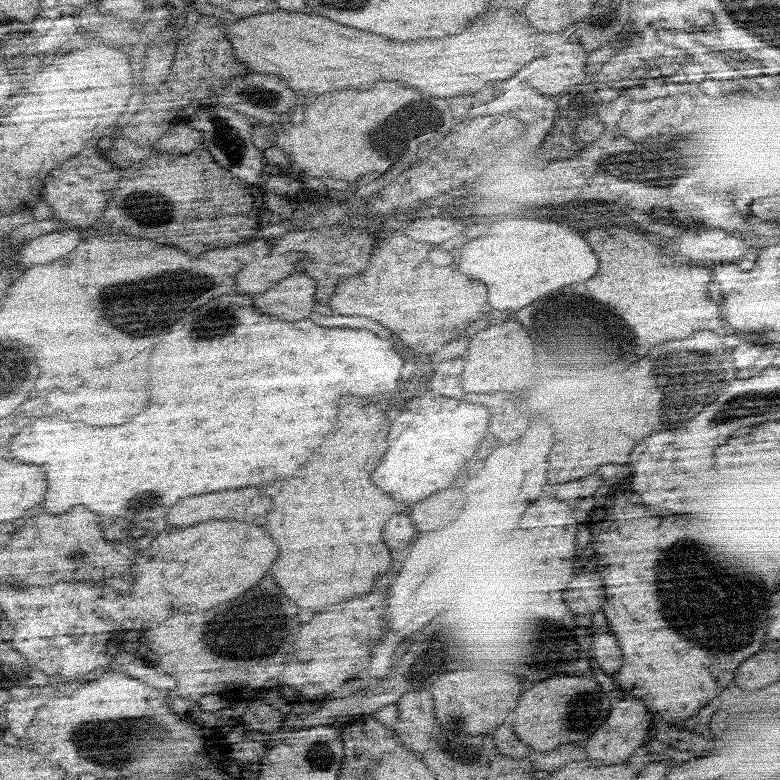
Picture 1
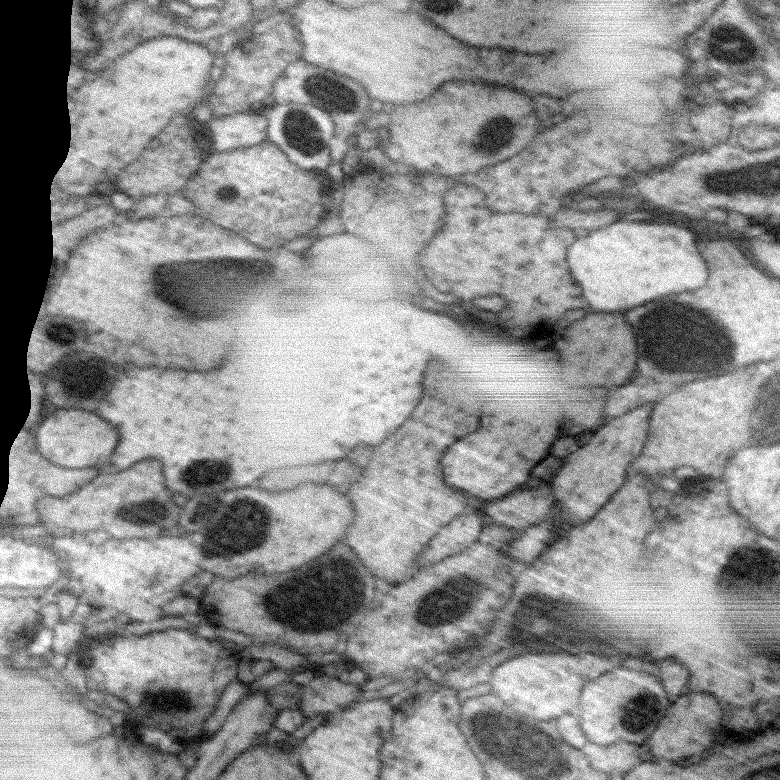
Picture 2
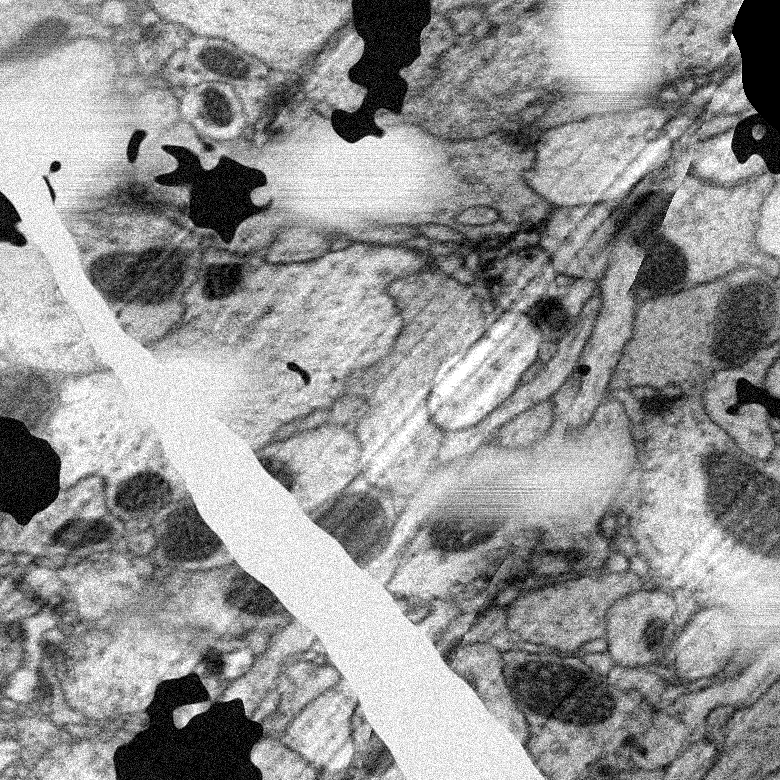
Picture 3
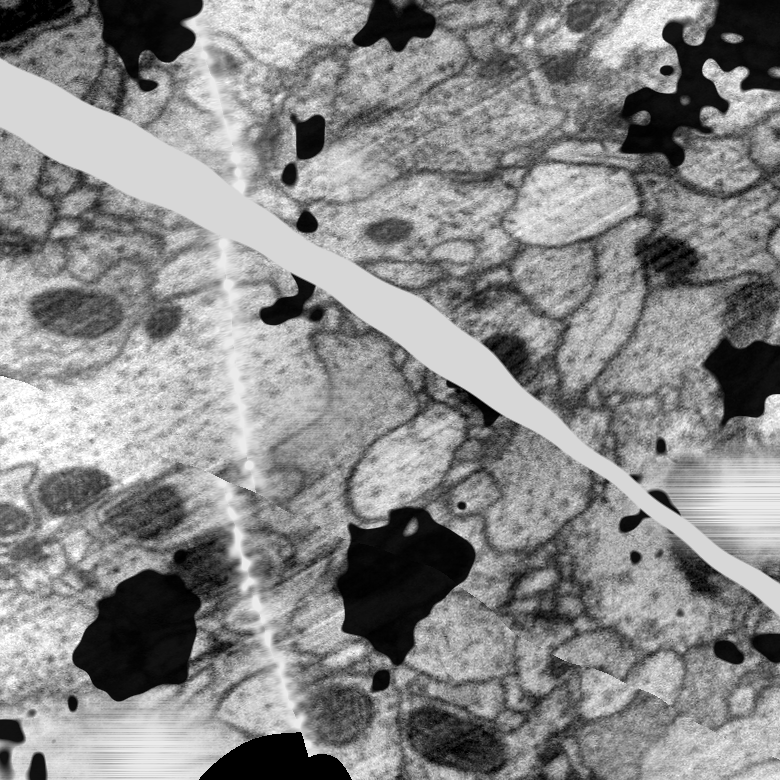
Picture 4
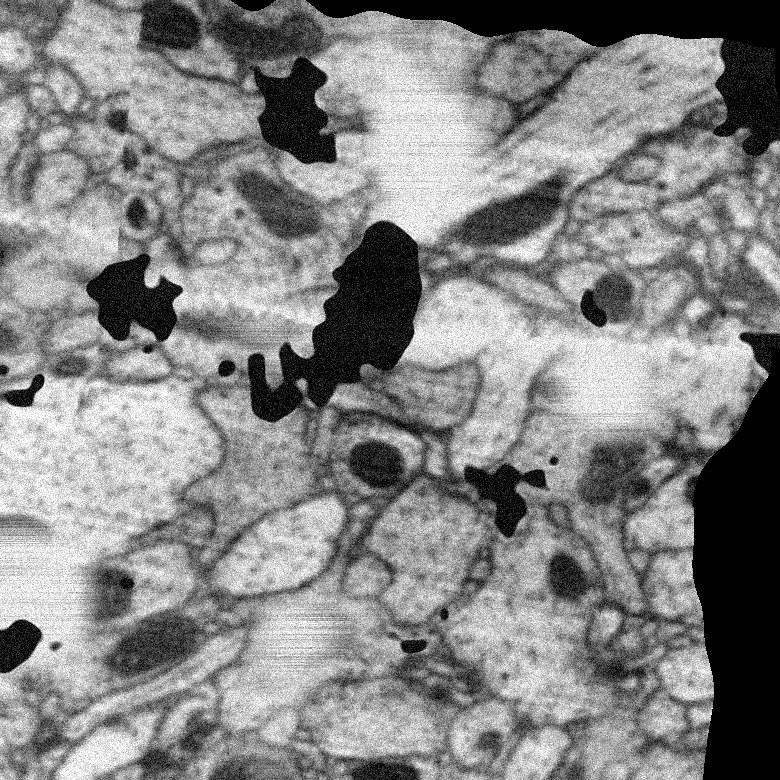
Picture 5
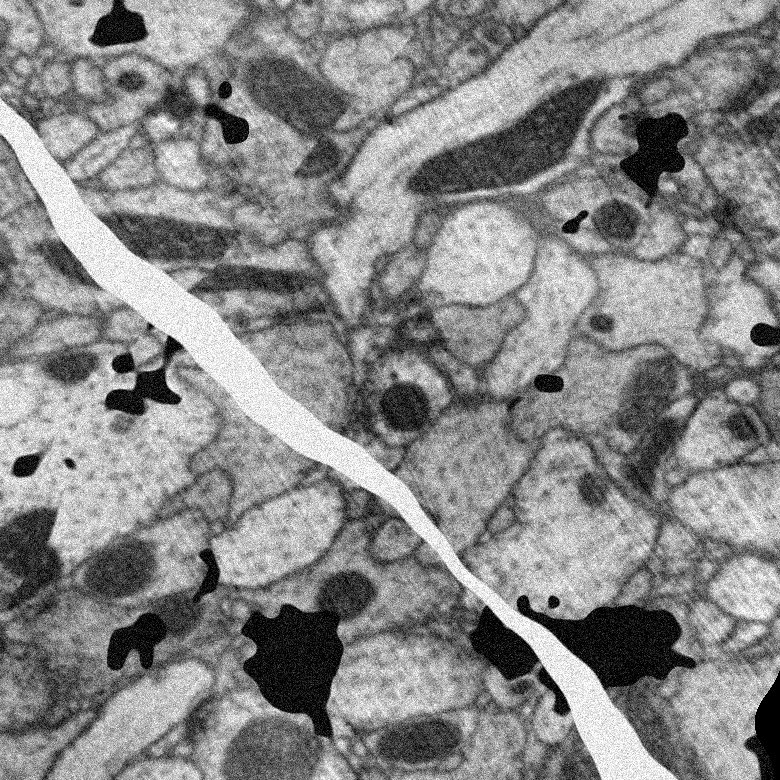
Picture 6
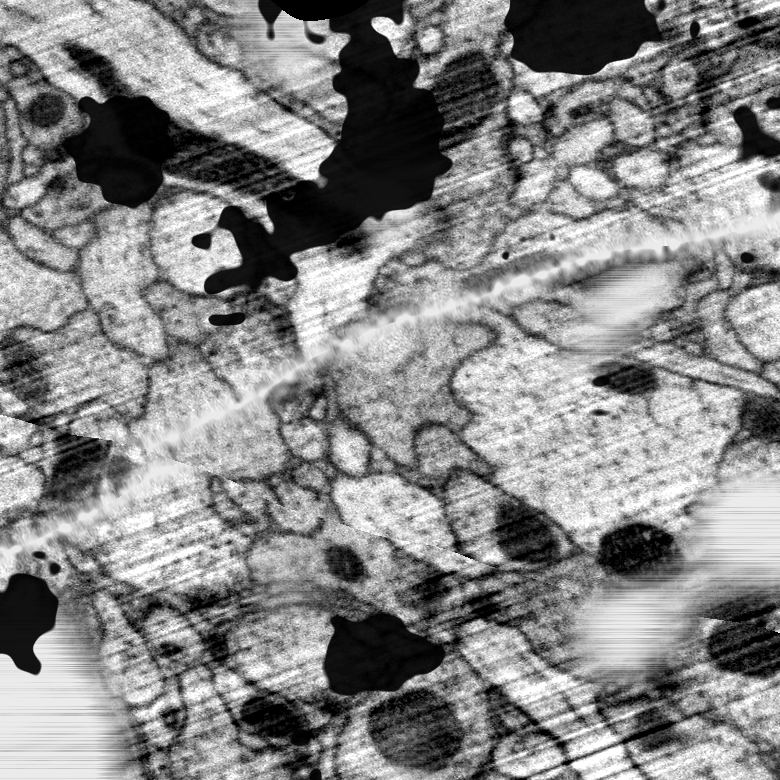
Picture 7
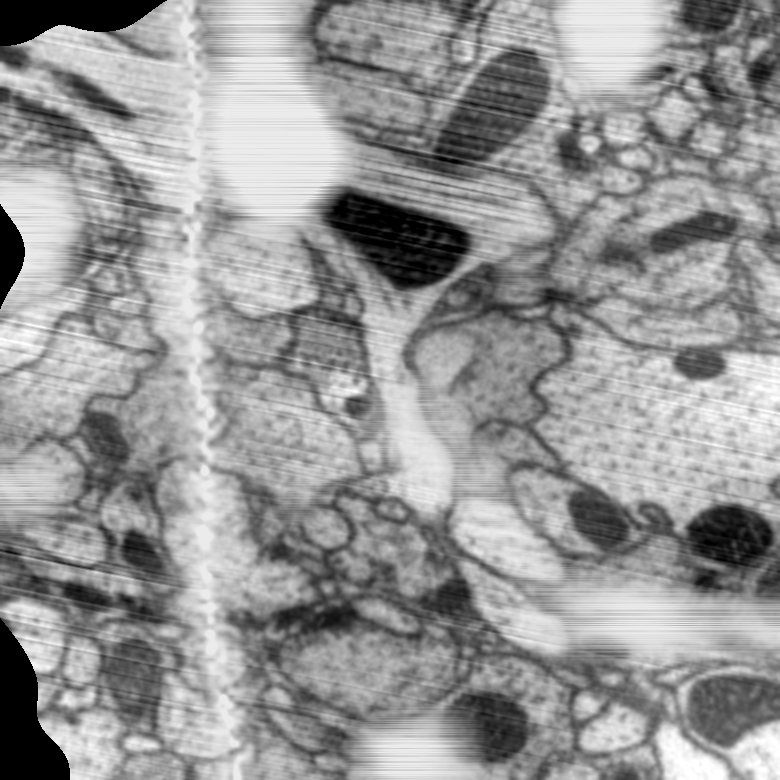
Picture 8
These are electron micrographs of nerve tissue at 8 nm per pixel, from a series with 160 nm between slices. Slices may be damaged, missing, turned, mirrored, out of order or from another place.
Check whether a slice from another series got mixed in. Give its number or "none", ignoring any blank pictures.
none

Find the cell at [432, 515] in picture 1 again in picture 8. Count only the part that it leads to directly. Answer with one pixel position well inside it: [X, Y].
[327, 527]

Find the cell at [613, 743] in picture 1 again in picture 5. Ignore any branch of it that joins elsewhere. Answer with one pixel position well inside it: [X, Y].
[529, 766]

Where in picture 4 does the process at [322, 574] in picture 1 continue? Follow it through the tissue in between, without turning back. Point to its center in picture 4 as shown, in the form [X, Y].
[369, 397]

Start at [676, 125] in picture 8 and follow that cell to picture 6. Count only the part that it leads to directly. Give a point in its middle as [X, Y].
[55, 79]

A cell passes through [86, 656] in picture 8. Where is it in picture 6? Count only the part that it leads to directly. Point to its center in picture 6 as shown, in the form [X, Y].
[712, 627]

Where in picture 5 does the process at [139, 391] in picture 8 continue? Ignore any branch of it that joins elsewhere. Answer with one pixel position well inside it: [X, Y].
[586, 466]

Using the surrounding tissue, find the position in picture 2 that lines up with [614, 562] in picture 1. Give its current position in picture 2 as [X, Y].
[687, 571]

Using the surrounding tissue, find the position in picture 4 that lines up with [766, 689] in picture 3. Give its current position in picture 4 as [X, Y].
[672, 732]

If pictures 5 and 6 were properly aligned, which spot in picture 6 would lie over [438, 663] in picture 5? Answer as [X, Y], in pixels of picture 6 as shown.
[465, 621]

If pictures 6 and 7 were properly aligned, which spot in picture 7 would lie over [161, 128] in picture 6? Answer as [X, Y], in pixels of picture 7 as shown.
[541, 164]

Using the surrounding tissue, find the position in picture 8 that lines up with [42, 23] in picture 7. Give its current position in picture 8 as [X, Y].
[81, 95]

